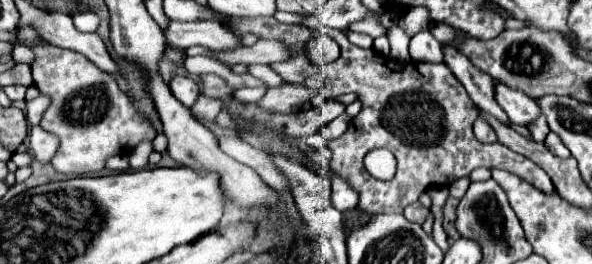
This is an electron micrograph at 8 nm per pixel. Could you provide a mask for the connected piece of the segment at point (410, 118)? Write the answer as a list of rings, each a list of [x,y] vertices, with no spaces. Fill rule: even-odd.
[[[274,17],[236,19],[226,25],[230,25],[238,37],[244,33],[256,33],[264,39],[280,39],[288,43],[294,49],[294,57],[284,63],[272,63],[272,69],[286,83],[304,85],[314,93],[320,91],[324,97],[338,97],[352,91],[358,93],[358,99],[362,101],[360,115],[350,121],[342,137],[328,141],[320,153],[328,159],[332,171],[338,171],[360,193],[360,209],[366,213],[402,213],[404,207],[416,203],[430,185],[450,185],[462,177],[468,177],[476,167],[506,169],[544,193],[556,193],[548,173],[530,159],[510,151],[502,143],[484,145],[476,141],[470,123],[470,113],[476,115],[476,107],[464,85],[458,83],[444,63],[398,63],[380,55],[376,49],[352,45],[342,31],[336,31],[340,57],[322,67],[316,65],[304,51],[304,25],[286,25]],[[378,147],[392,151],[398,161],[396,175],[390,181],[374,179],[364,169],[364,155]]]

